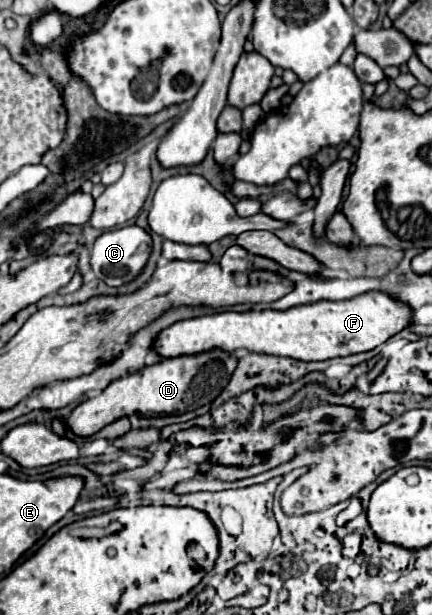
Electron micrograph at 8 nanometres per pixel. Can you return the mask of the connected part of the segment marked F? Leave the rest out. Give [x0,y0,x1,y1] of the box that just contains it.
[152,291,410,361]

